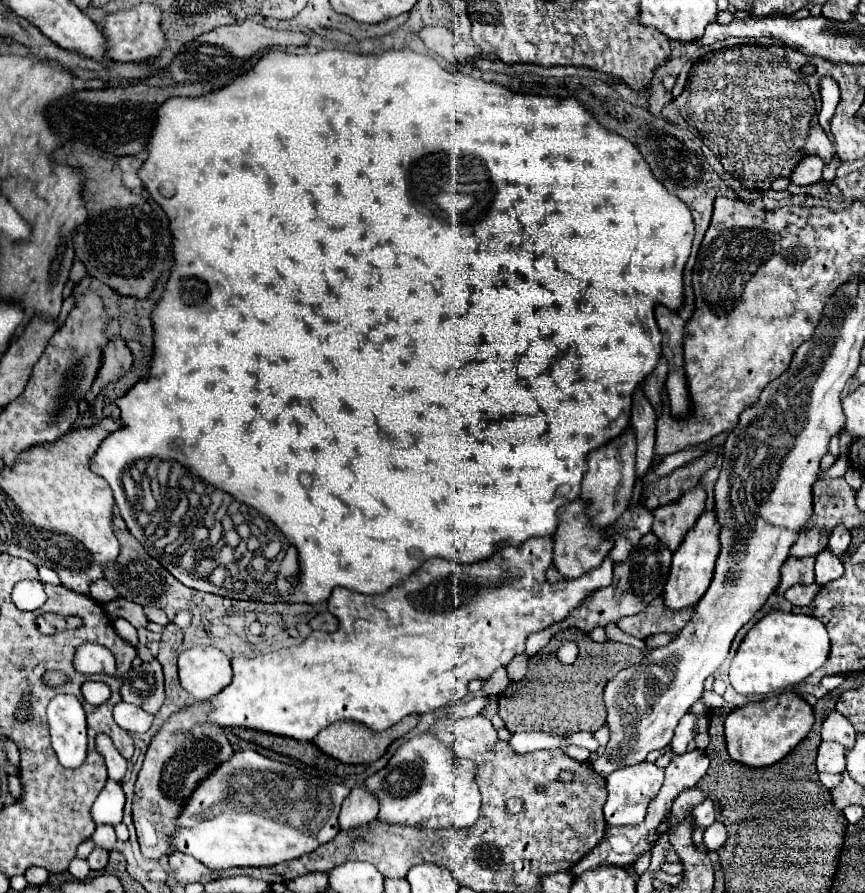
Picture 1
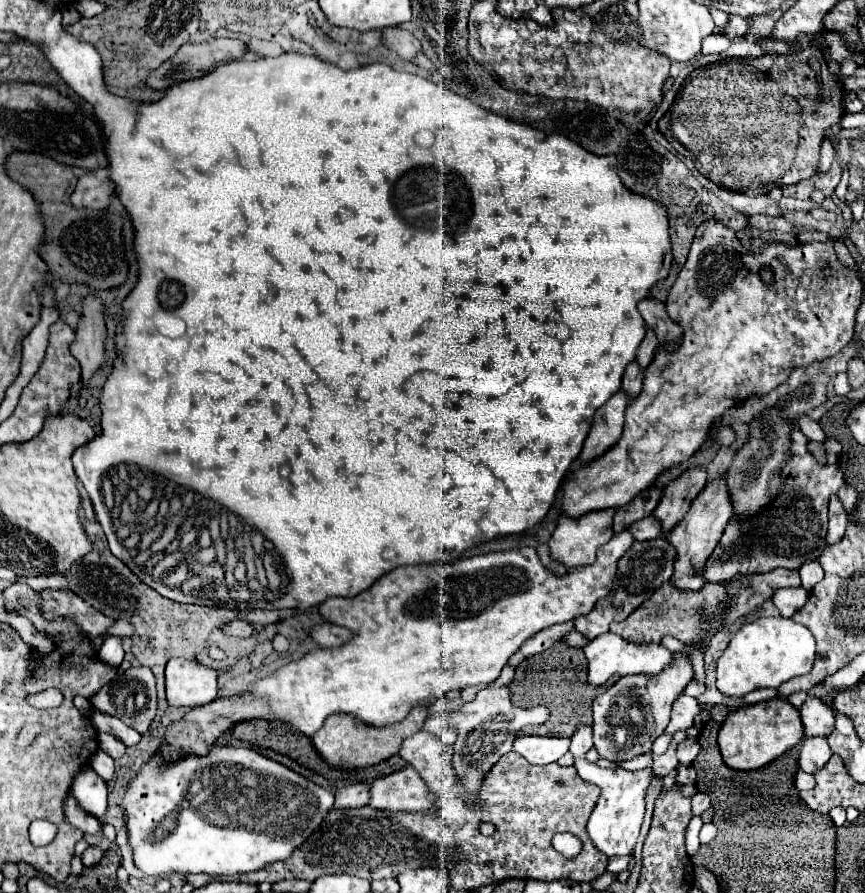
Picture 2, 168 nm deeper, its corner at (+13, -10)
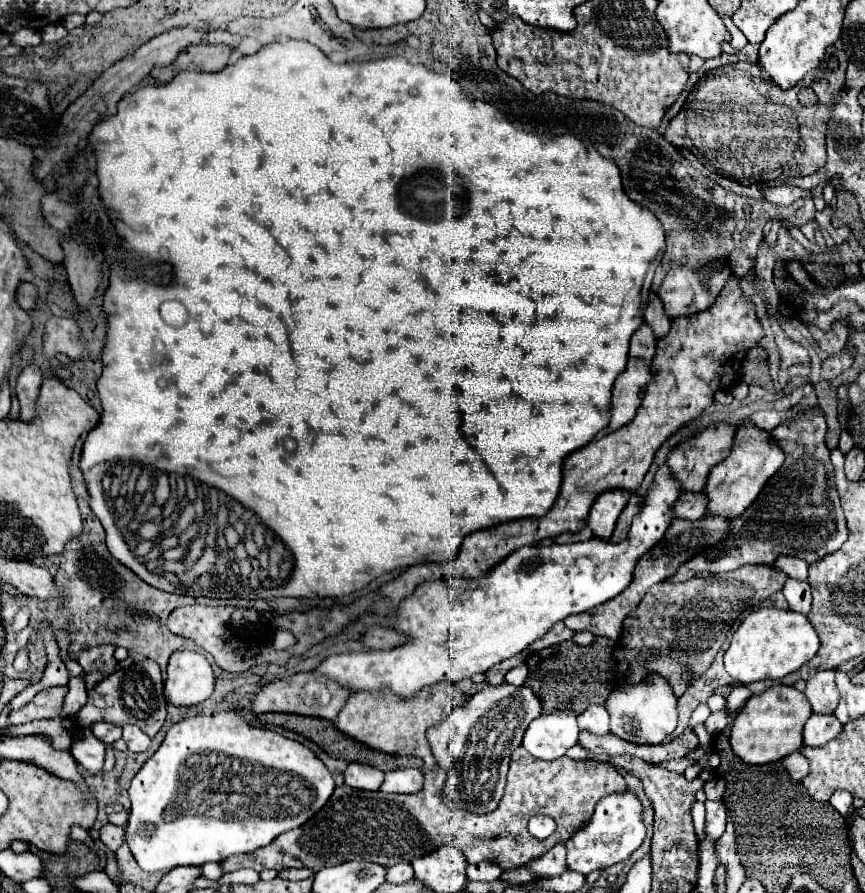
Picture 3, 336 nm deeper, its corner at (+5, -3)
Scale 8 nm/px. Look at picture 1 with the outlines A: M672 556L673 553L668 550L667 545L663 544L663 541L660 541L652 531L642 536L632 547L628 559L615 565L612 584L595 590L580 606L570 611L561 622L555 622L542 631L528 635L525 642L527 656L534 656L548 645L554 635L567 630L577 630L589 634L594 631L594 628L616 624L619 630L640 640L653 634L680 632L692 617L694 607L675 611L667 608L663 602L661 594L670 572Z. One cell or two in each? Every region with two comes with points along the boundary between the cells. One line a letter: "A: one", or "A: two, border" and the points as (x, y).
A: two, border (660, 597), (654, 598), (637, 613), (622, 617), (614, 623)

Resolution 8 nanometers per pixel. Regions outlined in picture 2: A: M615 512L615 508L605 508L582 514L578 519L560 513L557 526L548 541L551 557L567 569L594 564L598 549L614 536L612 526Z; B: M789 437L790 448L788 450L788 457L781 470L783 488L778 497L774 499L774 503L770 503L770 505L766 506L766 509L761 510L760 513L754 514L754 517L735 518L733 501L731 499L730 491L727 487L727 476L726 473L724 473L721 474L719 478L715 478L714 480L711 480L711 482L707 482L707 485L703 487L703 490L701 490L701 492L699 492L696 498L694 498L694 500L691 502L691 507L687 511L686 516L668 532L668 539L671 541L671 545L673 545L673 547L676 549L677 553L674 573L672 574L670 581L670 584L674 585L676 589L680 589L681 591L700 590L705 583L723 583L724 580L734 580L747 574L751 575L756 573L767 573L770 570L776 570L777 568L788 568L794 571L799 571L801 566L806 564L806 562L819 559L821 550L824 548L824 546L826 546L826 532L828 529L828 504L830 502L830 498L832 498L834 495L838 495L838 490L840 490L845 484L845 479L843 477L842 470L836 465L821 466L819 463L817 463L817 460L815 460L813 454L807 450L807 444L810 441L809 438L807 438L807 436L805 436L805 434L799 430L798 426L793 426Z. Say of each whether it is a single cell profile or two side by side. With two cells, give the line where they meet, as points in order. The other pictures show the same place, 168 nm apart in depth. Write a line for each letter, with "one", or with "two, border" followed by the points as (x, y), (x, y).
A: one
B: two, border (734, 518), (723, 530), (717, 544), (710, 552), (700, 571), (701, 576), (706, 582)

